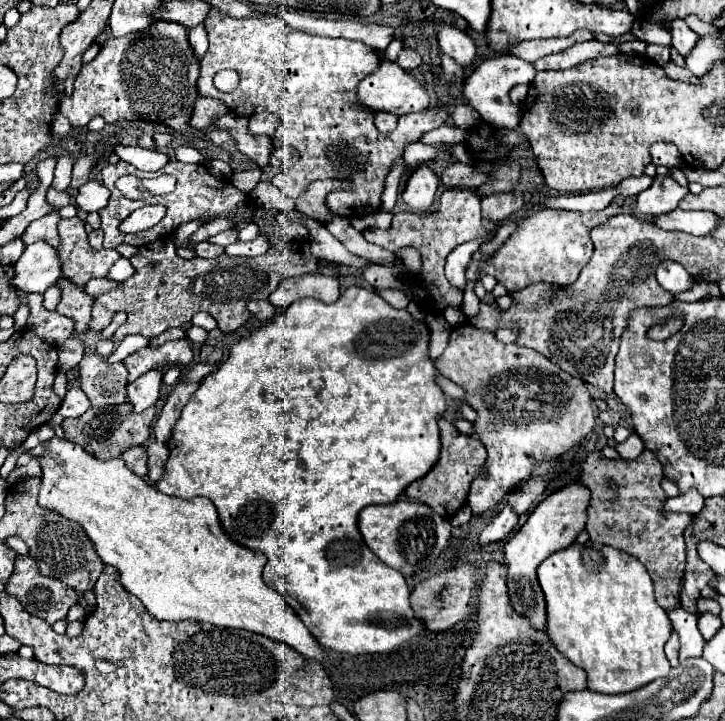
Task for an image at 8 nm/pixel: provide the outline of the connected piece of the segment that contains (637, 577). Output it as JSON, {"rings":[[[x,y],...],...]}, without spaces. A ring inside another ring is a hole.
{"rings":[[[598,541],[572,543],[544,559],[538,581],[546,597],[548,635],[564,657],[588,673],[588,689],[626,693],[668,675],[664,643],[672,625],[656,603],[652,577],[638,557]]]}

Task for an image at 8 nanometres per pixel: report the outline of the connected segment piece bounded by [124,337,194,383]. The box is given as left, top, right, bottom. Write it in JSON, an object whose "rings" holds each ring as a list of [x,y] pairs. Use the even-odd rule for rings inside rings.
{"rings":[[[184,337],[184,339],[164,343],[162,347],[144,347],[136,351],[128,359],[124,359],[124,365],[128,369],[128,381],[134,383],[140,375],[152,369],[166,371],[168,367],[174,367],[174,365],[176,367],[190,365],[194,359],[190,345],[192,343]]]}

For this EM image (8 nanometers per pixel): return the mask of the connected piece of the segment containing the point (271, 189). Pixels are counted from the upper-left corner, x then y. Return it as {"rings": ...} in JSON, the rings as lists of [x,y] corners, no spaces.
{"rings":[[[260,181],[252,191],[257,205],[266,210],[273,209],[282,213],[290,213],[294,209],[294,201],[278,191],[274,183]]]}

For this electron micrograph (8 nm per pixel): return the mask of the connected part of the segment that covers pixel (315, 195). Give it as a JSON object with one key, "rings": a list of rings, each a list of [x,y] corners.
{"rings":[[[327,179],[314,181],[306,187],[306,191],[296,199],[296,209],[318,223],[330,223],[336,215],[326,205],[326,195],[331,191],[351,189],[350,179]]]}

